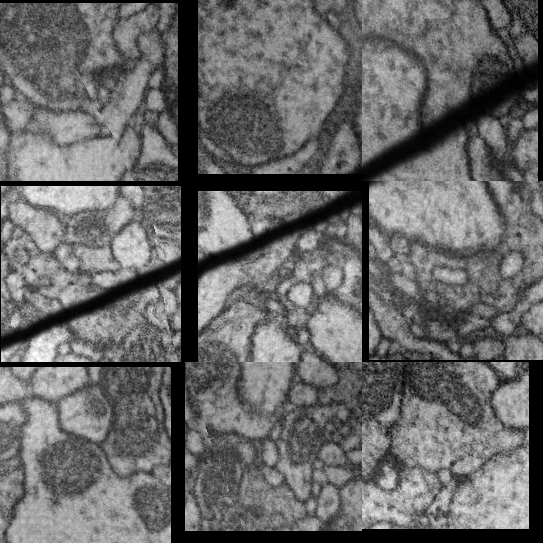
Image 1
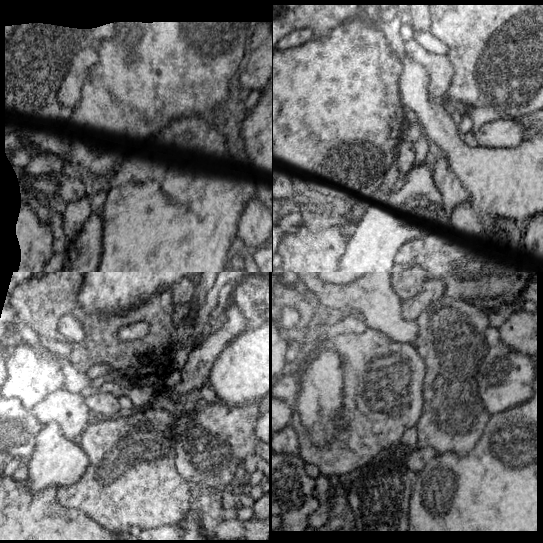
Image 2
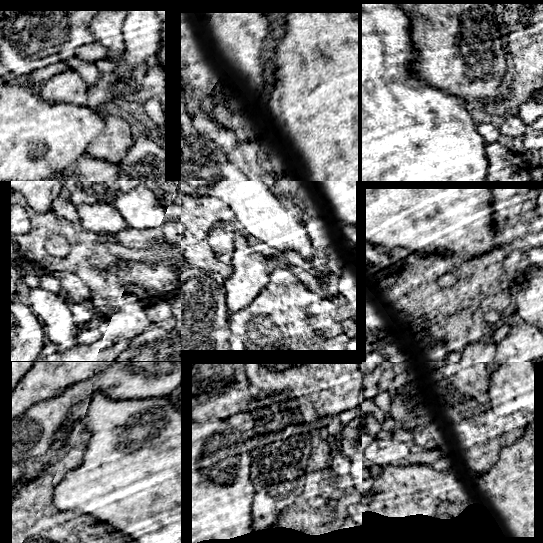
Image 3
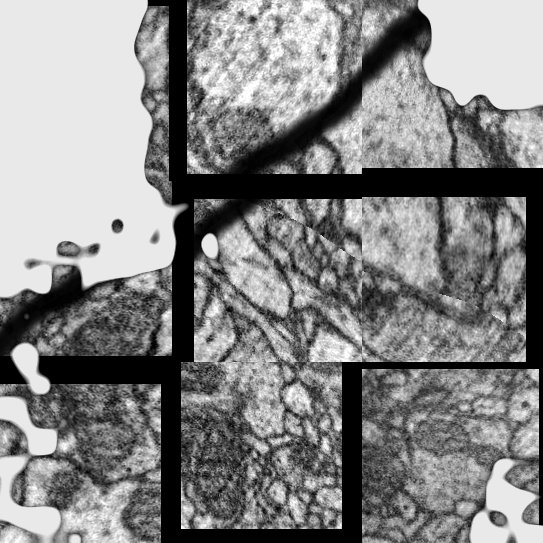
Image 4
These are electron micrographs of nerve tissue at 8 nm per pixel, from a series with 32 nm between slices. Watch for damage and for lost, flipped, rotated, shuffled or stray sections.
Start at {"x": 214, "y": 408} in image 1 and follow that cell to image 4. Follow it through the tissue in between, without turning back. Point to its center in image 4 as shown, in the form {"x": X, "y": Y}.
{"x": 230, "y": 367}

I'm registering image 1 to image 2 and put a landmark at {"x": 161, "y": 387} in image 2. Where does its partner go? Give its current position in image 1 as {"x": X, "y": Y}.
{"x": 428, "y": 336}

